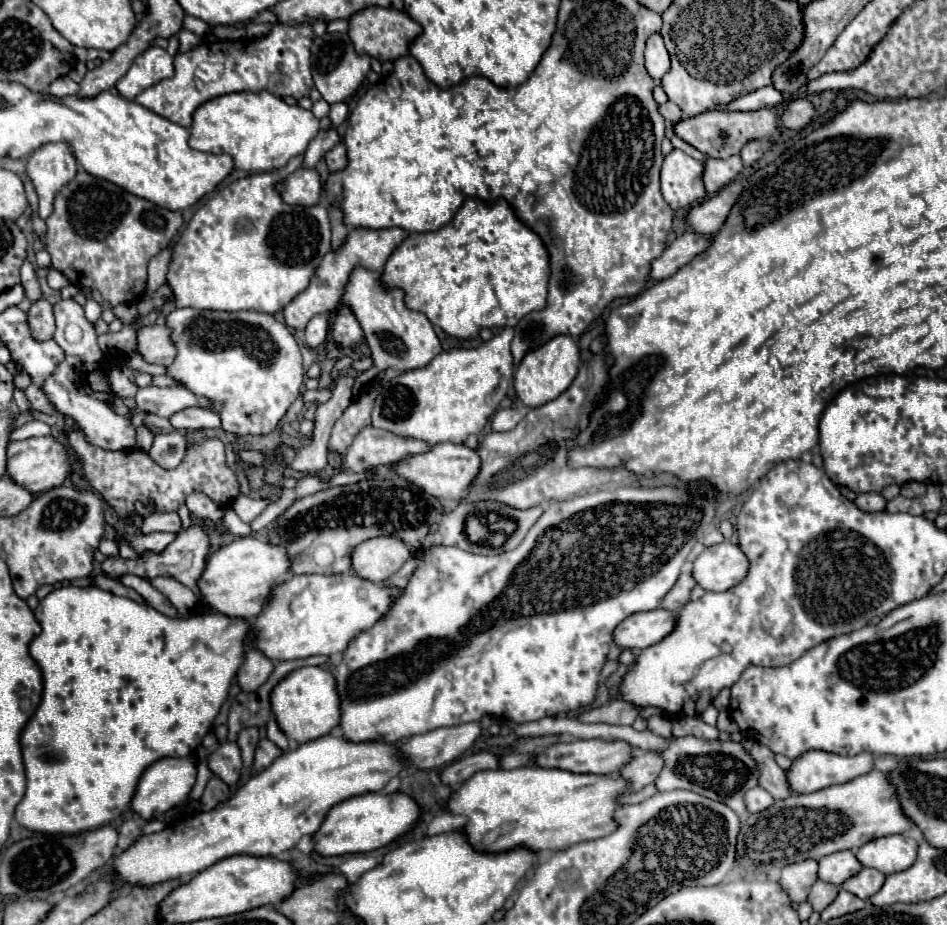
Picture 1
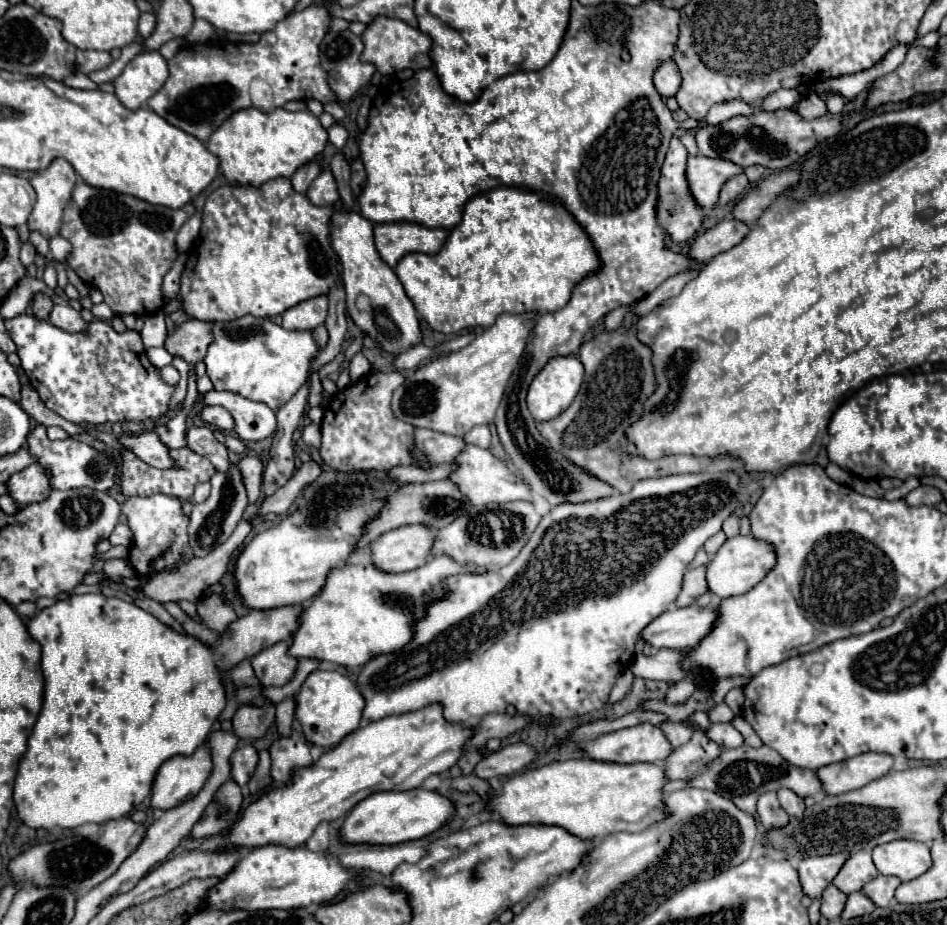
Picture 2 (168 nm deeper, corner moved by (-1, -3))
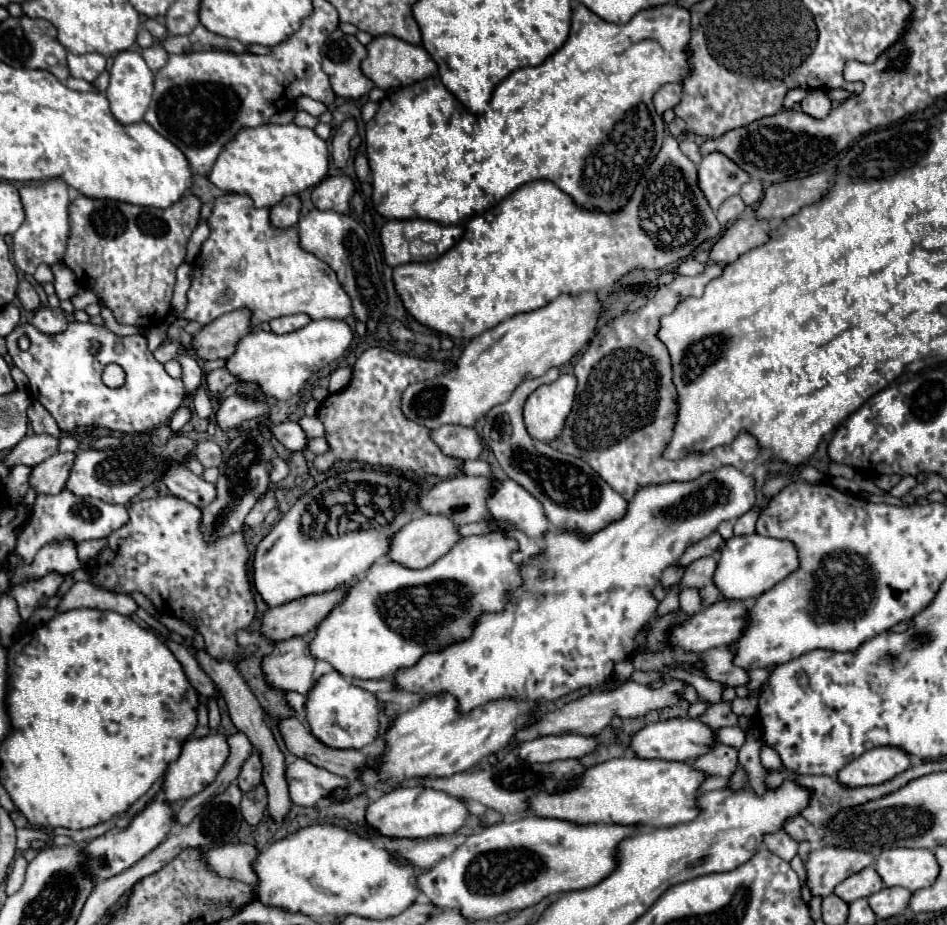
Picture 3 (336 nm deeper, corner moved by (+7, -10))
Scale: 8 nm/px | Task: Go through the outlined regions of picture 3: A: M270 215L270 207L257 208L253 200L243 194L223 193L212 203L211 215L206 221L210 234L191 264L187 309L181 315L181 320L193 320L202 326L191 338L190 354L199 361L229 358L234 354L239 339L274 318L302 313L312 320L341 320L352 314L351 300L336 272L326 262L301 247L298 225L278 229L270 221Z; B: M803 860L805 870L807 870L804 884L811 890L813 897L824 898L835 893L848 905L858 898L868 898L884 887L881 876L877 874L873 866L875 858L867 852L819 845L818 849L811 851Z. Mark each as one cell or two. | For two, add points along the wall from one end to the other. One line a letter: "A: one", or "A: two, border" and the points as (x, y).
A: two, border (202, 326), (219, 315), (235, 309), (247, 308), (250, 314), (249, 325), (252, 328)
B: two, border (872, 865), (867, 865), (845, 877), (833, 889), (834, 892)

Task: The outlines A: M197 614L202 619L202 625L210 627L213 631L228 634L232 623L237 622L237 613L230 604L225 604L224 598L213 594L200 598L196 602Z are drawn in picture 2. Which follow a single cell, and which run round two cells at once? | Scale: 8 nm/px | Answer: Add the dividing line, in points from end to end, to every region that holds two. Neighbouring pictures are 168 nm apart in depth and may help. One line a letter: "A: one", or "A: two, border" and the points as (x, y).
A: one

